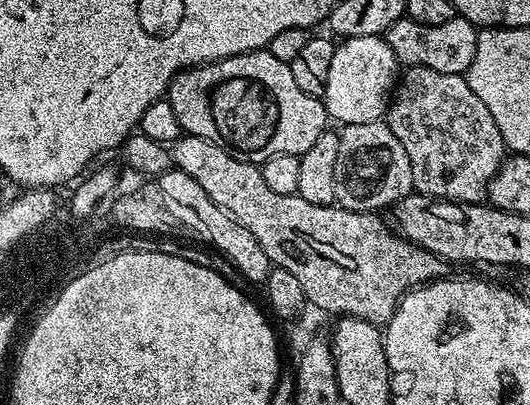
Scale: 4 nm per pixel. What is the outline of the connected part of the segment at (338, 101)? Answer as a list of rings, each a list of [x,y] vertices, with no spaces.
[[[385,36],[348,37],[335,44],[328,70],[324,104],[326,112],[342,125],[372,123],[385,118],[390,98],[400,77],[400,62],[394,49],[388,47]]]

